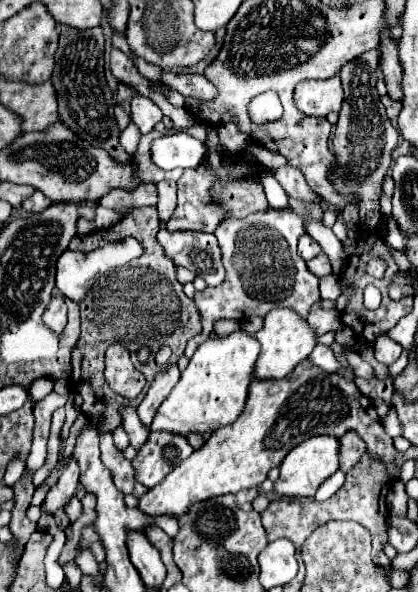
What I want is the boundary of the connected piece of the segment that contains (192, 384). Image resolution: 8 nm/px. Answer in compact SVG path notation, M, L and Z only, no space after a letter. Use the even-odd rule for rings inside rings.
M243 330L203 342L189 360L189 366L181 372L181 380L175 384L167 400L157 408L149 430L187 436L191 432L207 434L221 426L233 424L243 412L247 388L251 384L251 368L255 366L257 356L257 340Z

